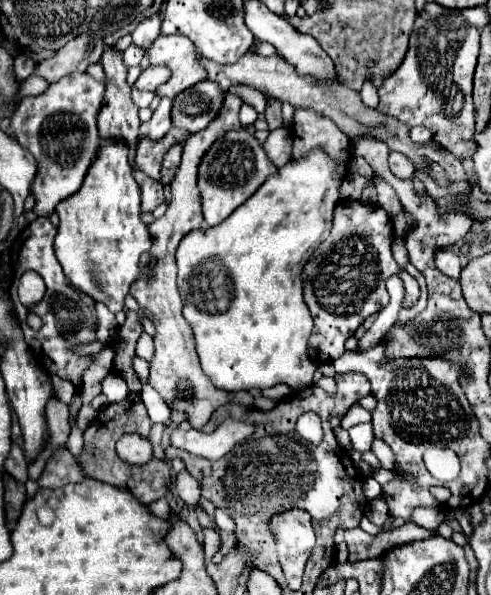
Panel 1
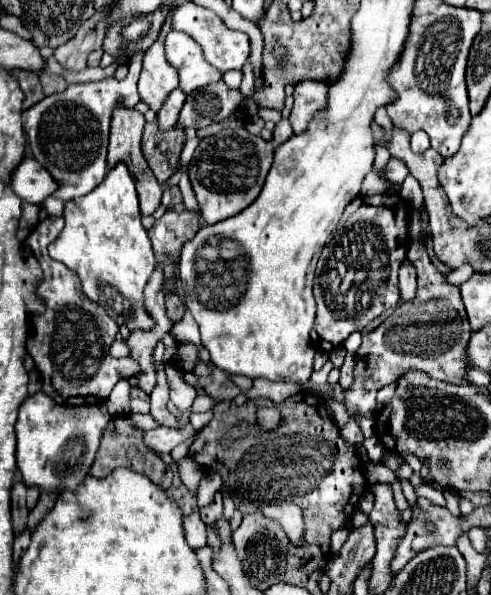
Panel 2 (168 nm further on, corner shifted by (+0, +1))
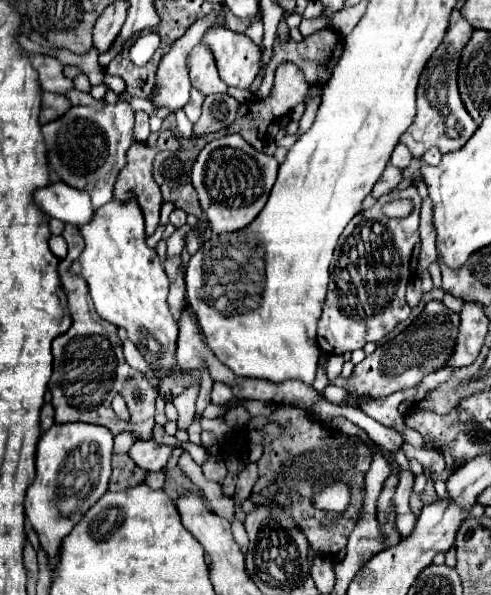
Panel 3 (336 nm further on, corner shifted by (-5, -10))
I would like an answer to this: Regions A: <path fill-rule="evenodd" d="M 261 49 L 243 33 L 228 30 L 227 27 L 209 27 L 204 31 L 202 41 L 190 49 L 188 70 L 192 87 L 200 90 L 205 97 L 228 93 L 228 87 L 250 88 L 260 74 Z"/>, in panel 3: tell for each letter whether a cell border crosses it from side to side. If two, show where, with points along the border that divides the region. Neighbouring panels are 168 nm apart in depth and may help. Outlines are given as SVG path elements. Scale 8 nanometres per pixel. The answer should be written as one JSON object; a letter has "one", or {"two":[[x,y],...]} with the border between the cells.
{"A":{"two":[[200,42],[209,48],[218,75],[228,86]]}}

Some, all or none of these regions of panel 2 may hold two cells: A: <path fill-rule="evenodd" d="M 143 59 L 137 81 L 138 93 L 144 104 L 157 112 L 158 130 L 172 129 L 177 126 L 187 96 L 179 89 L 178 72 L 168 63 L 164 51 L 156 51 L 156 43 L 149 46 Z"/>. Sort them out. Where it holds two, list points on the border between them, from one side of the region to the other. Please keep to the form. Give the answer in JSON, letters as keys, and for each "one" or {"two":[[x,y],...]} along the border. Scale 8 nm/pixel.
{"A":{"two":[[178,88],[174,88],[167,95],[158,112]]}}

